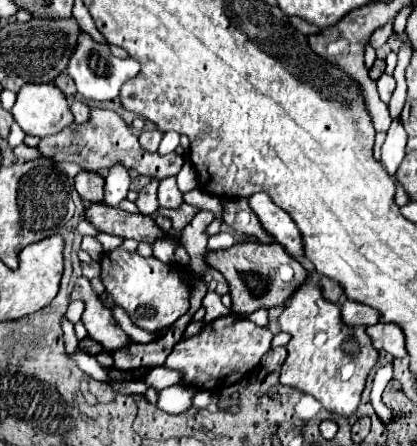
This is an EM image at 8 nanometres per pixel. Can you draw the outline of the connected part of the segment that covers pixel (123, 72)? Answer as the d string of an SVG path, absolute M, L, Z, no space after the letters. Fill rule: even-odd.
M82 31L78 35L78 41L76 41L76 47L74 47L74 53L68 61L68 67L66 67L66 73L74 79L76 83L76 89L78 93L84 97L84 99L98 99L98 101L112 101L114 97L118 97L120 93L120 87L138 73L140 65L138 61L134 61L132 57L126 57L126 59L120 59L120 57L114 57L110 53L110 47L108 43L98 43L94 41L86 31Z

